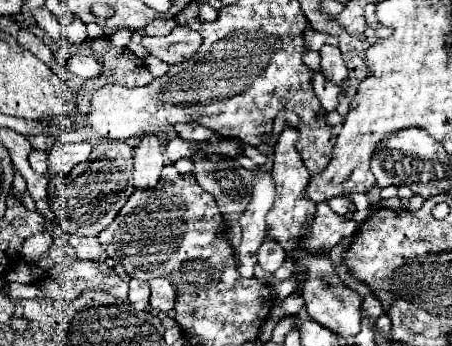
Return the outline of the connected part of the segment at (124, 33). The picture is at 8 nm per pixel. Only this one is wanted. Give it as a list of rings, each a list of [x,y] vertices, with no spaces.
[[[119,28],[115,30],[115,32],[110,35],[109,39],[113,46],[117,46],[118,48],[126,48],[131,42],[132,30],[128,28]]]

